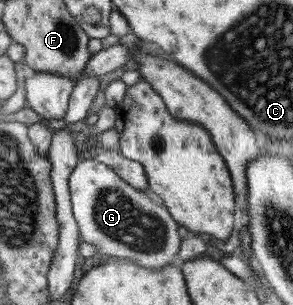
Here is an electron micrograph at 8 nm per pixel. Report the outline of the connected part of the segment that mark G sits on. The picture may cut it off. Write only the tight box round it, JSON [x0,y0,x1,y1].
[69,158,183,269]

